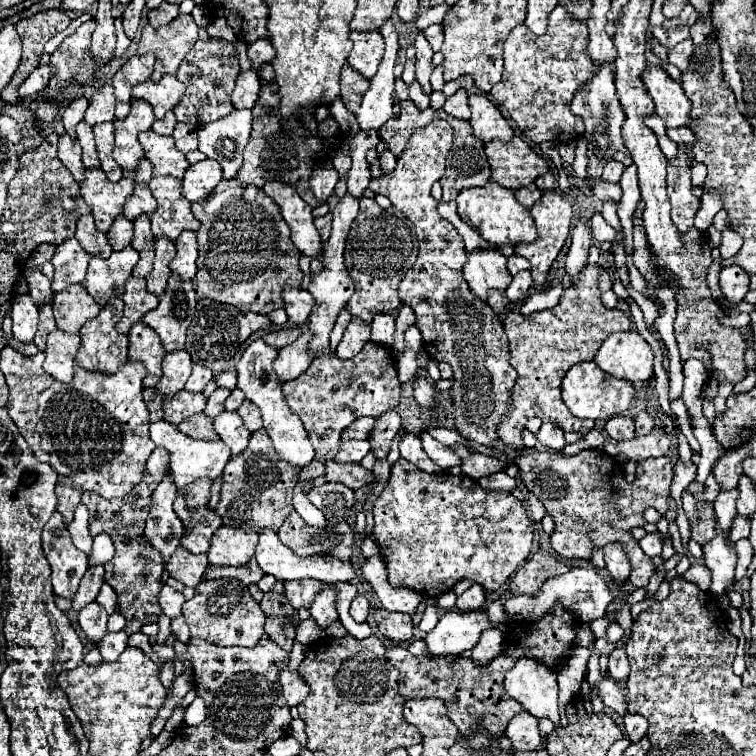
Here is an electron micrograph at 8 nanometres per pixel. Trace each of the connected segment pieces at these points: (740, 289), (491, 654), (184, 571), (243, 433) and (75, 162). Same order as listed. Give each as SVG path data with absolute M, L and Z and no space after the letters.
M737 264L725 266L719 272L719 286L721 286L721 292L723 292L725 300L737 306L747 294L749 274L743 272L743 268L739 268Z
M489 628L487 632L483 632L483 636L479 638L479 644L471 650L471 658L477 662L477 664L489 664L491 658L495 658L501 650L503 650L503 632L499 632L497 628Z
M179 546L175 550L175 556L171 556L171 560L167 562L167 572L185 586L195 588L203 580L205 566L207 566L207 554L191 554Z
M221 412L215 420L213 420L215 432L217 436L229 446L231 456L239 456L249 442L249 430L245 428L241 416L237 412Z
M67 134L59 136L59 160L65 164L65 168L75 176L79 184L83 184L83 164L81 164L81 148L79 142L69 138Z

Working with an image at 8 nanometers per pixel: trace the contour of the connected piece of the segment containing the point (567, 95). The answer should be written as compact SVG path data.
M557 6L551 12L547 32L543 36L535 36L525 24L513 28L507 36L503 78L491 88L491 96L509 112L531 142L569 142L585 132L583 120L571 112L571 100L579 84L591 80L597 70L587 56L587 42L587 26L573 20L563 6Z

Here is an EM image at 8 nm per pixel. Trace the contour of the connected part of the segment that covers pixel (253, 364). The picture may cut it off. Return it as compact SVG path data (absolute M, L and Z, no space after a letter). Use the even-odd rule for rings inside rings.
M261 338L253 340L247 350L243 352L241 360L237 362L237 378L239 378L239 384L237 388L245 392L245 398L251 400L259 410L261 410L261 418L263 418L263 428L267 430L273 446L275 446L275 452L281 456L281 460L287 460L289 464L295 464L295 466L309 466L313 456L315 456L315 450L311 448L311 442L307 438L307 432L303 428L303 422L299 420L297 414L293 414L283 398L283 392L281 392L281 386L283 382L277 380L273 368L271 368L271 362L273 358L277 356L277 350L267 346Z

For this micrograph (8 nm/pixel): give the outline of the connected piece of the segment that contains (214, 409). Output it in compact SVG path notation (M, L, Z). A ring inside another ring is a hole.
M217 388L211 396L209 396L209 400L207 400L207 406L205 406L205 410L203 410L203 414L207 414L211 420L223 410L223 402L225 402L225 398L229 396L231 392L229 390L225 390L225 388Z

